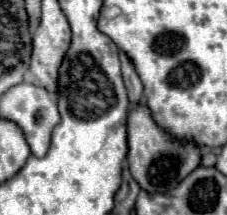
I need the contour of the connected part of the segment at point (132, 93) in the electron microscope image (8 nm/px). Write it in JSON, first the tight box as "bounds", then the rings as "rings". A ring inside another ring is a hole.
{"bounds":[119,52,143,106],"rings":[[[121,52],[119,54],[121,58],[121,70],[123,70],[123,82],[125,82],[125,88],[127,88],[127,96],[129,96],[129,102],[135,106],[135,104],[141,104],[141,98],[143,98],[143,86],[141,86],[141,80],[139,76],[135,74],[135,68],[131,64],[131,60]]]}

